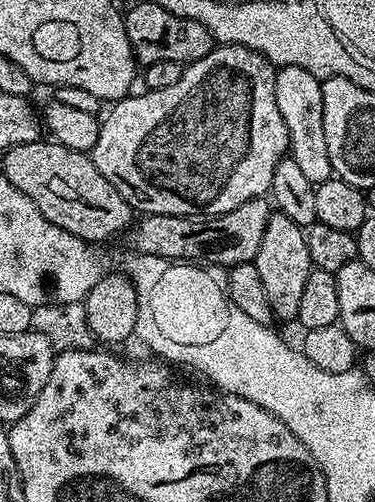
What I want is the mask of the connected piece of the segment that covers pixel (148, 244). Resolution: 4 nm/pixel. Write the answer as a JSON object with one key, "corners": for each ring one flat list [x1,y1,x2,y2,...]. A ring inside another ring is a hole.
{"corners":[[253,197,248,203,240,203,227,213,218,217,180,217,178,215,156,215,151,213,135,224,135,250,162,257,171,263,201,263,207,267,229,267,248,263,254,260,256,251,260,251,260,239,264,239,264,227,268,227,268,219,272,205,266,197]]}

